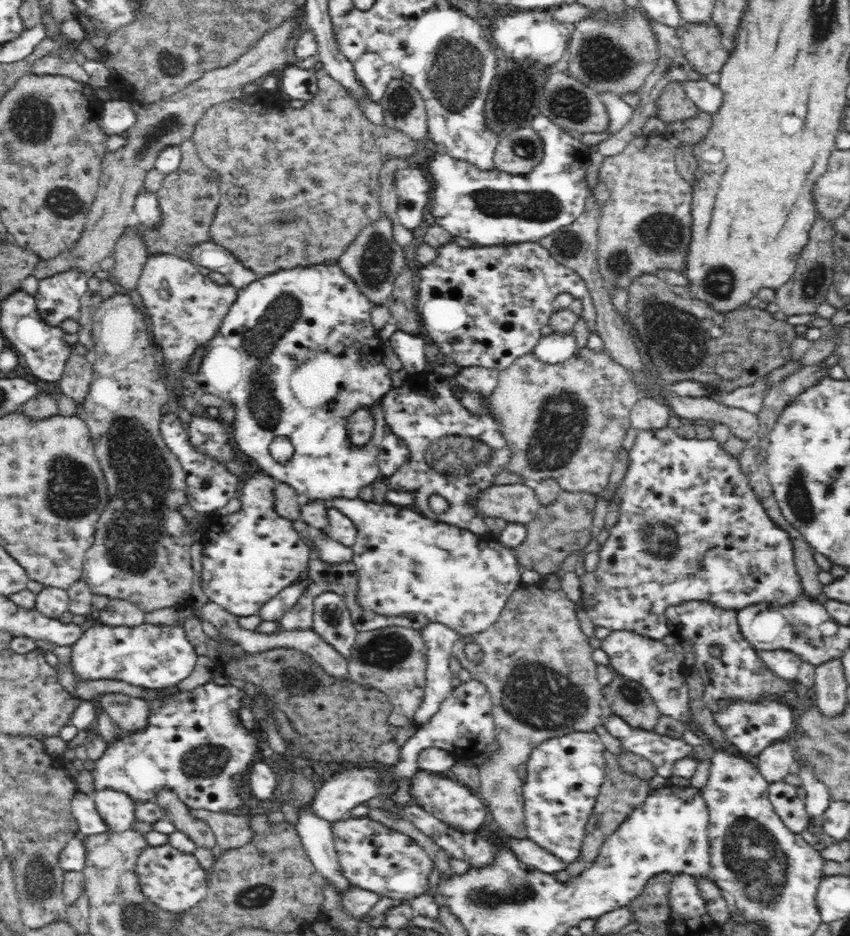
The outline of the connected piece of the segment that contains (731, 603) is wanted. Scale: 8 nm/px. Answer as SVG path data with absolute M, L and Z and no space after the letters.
M670 427L654 432L642 432L640 430L637 433L638 436L636 436L634 446L629 452L630 464L626 476L618 486L613 499L619 499L621 504L618 523L613 527L611 535L599 551L600 562L598 568L594 572L586 572L579 576L582 586L581 607L586 611L590 622L595 627L607 628L612 633L628 632L630 635L640 636L641 638L662 641L665 636L671 634L665 619L665 609L670 604L679 605L682 602L692 600L710 600L723 608L738 610L761 603L794 607L802 603L802 600L806 600L802 576L796 568L794 543L789 529L770 518L769 513L766 512L765 504L762 503L761 496L758 495L753 481L750 480L750 475L746 473L745 468L742 466L741 457L728 452L724 448L724 443L714 439L714 437L705 440L682 438Z

